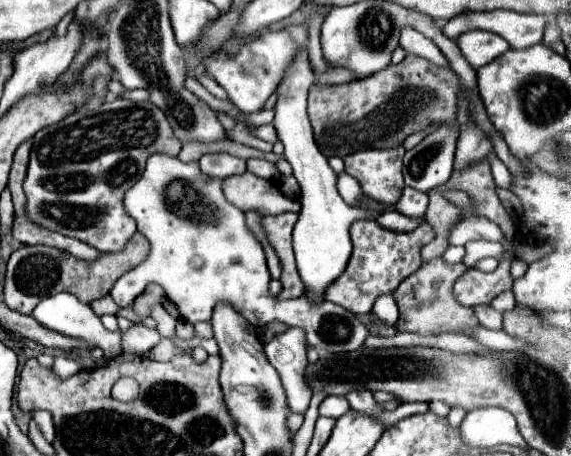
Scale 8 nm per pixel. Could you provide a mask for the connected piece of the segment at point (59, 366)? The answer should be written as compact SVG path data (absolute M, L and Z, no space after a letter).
M55 357L55 363L53 363L53 373L59 377L59 379L67 379L71 375L75 375L79 371L79 363L71 357Z

